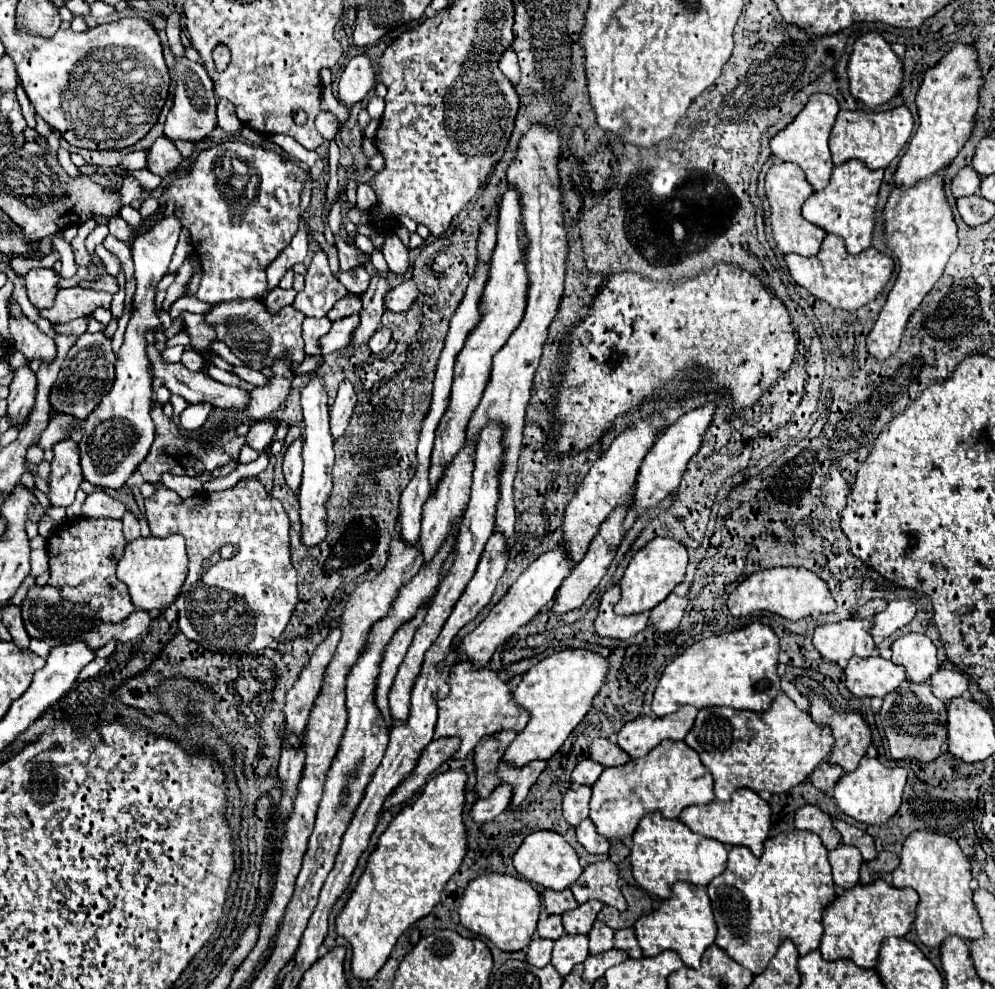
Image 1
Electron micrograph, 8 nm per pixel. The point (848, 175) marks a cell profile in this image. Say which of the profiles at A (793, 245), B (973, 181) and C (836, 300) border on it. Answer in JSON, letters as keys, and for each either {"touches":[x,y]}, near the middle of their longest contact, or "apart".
{"A":{"touches":[808,220]},"B":"apart","C":{"touches":[844,244]}}

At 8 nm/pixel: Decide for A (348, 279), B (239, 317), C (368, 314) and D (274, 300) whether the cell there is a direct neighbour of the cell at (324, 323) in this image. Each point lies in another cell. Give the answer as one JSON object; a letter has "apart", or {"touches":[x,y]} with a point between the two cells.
{"A":"apart","B":{"touches":[302,337]},"C":"apart","D":"apart"}

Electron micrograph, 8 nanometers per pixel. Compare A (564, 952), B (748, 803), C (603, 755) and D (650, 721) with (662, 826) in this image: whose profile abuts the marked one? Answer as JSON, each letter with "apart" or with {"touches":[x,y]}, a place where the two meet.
{"A":"apart","B":{"touches":[701,834]},"C":"apart","D":"apart"}

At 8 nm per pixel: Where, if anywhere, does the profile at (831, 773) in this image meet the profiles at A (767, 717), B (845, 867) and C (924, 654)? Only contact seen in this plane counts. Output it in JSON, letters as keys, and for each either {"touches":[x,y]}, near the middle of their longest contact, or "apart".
{"A":{"touches":[817,766]},"B":"apart","C":"apart"}

